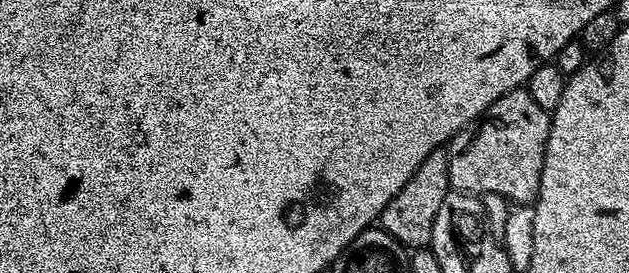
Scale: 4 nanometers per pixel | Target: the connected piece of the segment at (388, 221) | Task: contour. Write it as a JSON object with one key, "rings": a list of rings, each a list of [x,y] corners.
{"rings":[[[439,149],[432,152],[426,160],[412,173],[408,185],[388,201],[388,205],[382,210],[380,226],[396,241],[400,241],[407,249],[426,249],[430,246],[432,237],[432,225],[436,225],[436,213],[440,213],[440,205],[444,205],[444,197],[450,190],[450,178],[448,177],[448,165],[450,156],[445,150]]]}

